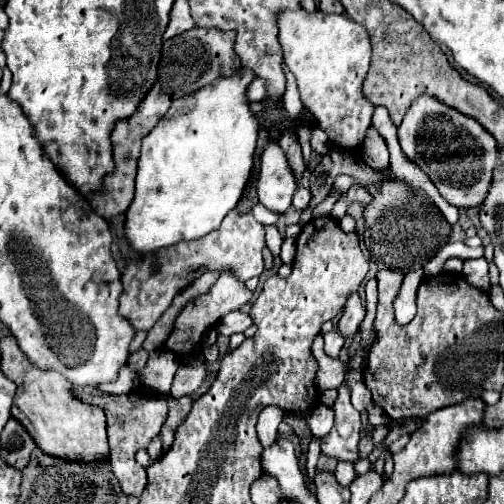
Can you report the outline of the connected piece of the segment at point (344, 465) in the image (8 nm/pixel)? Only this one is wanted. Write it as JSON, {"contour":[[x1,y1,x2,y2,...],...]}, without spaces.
{"contour":[[338,462,334,476,336,476,336,480,338,480,338,484,340,484,340,486,350,486,350,484,352,484,352,480,356,478,354,464,352,464,352,462]]}

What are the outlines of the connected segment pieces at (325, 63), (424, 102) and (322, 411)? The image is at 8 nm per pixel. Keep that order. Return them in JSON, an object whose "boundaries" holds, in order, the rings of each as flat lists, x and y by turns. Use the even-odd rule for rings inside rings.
{"boundaries":[[[304,8,282,10,276,20,284,58,298,80,304,108,328,134,334,148,360,150,374,112,374,106,362,98,362,82,370,66,370,38,366,38,366,30,344,14,324,14,320,8,314,12]],[[428,94,416,98,398,126,398,142,406,158,420,166,420,170,434,182,442,198,458,208,480,206,488,194,492,172,498,166,494,136,486,132,478,122,434,102]],[[318,404,310,416,306,416,310,420,310,432,314,438,324,438,332,424,334,424,334,410,324,406,324,404]]]}

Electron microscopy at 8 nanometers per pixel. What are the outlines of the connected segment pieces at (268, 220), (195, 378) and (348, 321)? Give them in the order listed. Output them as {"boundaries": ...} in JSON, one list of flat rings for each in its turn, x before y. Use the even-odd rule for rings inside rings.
{"boundaries":[[[256,204,256,206,252,208,252,212,254,212,254,218,256,218,260,224,276,224,278,218,280,218,278,212,272,212,272,210,268,210,268,208,262,206,262,204]],[[206,362,198,364,198,366,180,366,176,376,174,376,174,382,172,382,172,394,176,398,182,398,190,392,194,392,208,376,208,368,206,368]],[[354,292,346,298,346,304,344,304,344,310,342,310,342,316,338,320,338,326,342,330,342,336,348,338,350,334,354,334,360,326,360,322,364,320,366,316,366,310,364,310,364,304,360,300,360,294]]]}

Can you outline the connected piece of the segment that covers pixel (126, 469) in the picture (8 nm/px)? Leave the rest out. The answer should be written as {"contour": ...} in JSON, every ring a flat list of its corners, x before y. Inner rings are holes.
{"contour":[[136,388,136,396,134,390,128,394,120,394,120,396,112,396,112,394,104,394,104,396,94,396,94,394,86,394,82,392,80,398,88,404,100,406,102,410,106,410,108,416,108,434,110,434,110,466,114,476,118,478,122,492,126,496,142,496,142,490,146,486,146,472,142,466,138,466,138,462,134,460,136,452,140,448,148,448,150,440,160,432,162,424,166,422,168,416,168,404,164,400,162,394,146,394,142,388]]}

